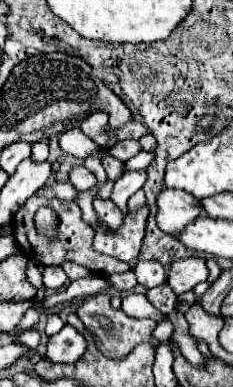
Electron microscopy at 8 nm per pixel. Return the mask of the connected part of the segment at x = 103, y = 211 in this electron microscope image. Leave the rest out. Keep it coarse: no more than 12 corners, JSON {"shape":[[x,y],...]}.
{"shape":[[95,198],[97,218],[113,228],[123,220],[123,212],[109,200]]}

